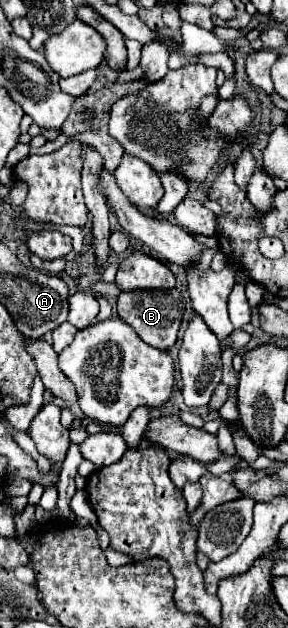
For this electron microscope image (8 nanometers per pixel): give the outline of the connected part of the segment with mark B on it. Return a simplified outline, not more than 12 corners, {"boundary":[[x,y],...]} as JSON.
{"boundary":[[175,288],[121,292],[119,318],[159,350],[175,344],[185,300]]}

